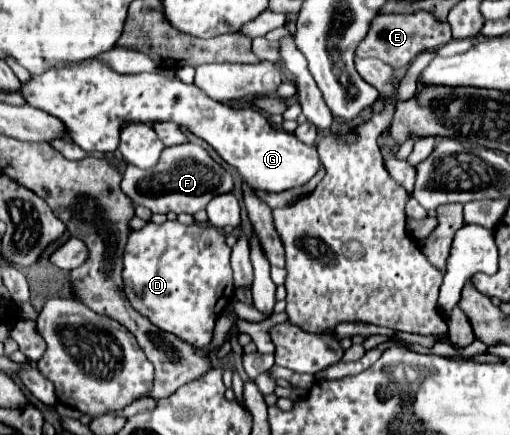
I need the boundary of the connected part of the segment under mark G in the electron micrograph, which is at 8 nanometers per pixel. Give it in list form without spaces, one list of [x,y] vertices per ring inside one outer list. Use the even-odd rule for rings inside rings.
[[[98,58],[76,62],[68,68],[52,68],[52,72],[46,72],[44,76],[32,76],[30,82],[22,84],[20,94],[28,100],[30,106],[40,108],[52,116],[56,116],[74,144],[78,144],[86,152],[114,152],[119,145],[120,130],[130,122],[174,122],[180,128],[190,130],[194,136],[210,144],[216,154],[230,164],[244,184],[248,184],[254,190],[268,190],[268,192],[284,192],[290,188],[298,188],[308,184],[314,174],[320,170],[322,162],[318,158],[318,152],[314,146],[308,146],[300,142],[294,134],[276,128],[270,124],[270,120],[252,108],[230,108],[222,102],[210,100],[198,86],[184,84],[176,72],[172,76],[166,76],[162,68],[156,68],[154,72],[144,74],[118,74],[108,64],[104,64]]]

